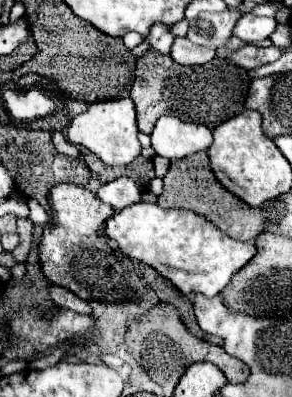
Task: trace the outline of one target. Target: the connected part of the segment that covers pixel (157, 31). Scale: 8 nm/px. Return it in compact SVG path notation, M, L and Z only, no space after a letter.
M159 23L159 25L151 27L151 35L147 35L147 39L149 39L149 43L151 43L153 49L157 49L163 55L167 55L171 51L171 45L175 41L175 35L171 33L171 27L169 25Z

